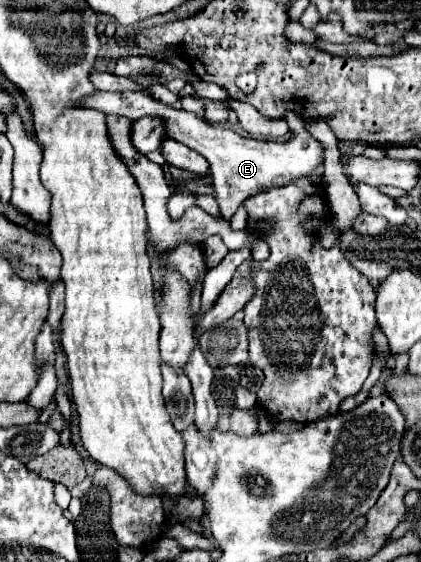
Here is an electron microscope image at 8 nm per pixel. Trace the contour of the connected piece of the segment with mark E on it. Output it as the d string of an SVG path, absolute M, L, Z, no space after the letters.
M96 91L92 97L84 99L84 105L88 105L90 109L108 113L108 115L112 113L112 115L132 117L132 121L146 117L146 115L162 117L166 123L168 135L172 139L198 151L210 163L216 203L218 203L220 219L224 221L230 221L238 205L242 205L242 201L246 201L248 197L280 187L280 185L288 185L290 181L300 179L300 177L314 177L316 169L324 163L324 151L326 151L324 145L320 145L312 135L306 133L306 129L302 127L302 117L298 113L286 113L286 121L290 129L294 131L294 137L284 143L270 143L270 141L256 141L252 137L242 137L236 131L230 131L224 127L214 127L208 121L196 117L194 113L188 113L184 109L174 109L170 105L156 101L146 91L142 93L140 91L138 93L136 91L122 91L122 93Z

